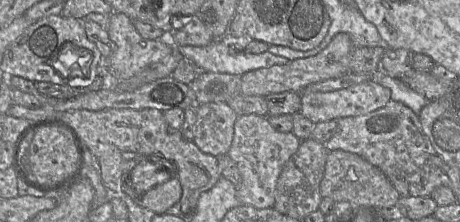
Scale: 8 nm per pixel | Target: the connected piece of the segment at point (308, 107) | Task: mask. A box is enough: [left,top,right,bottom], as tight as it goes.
[300,81,391,124]

